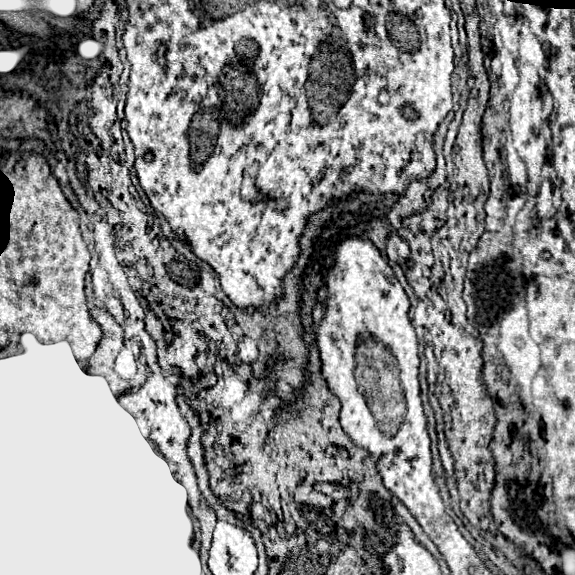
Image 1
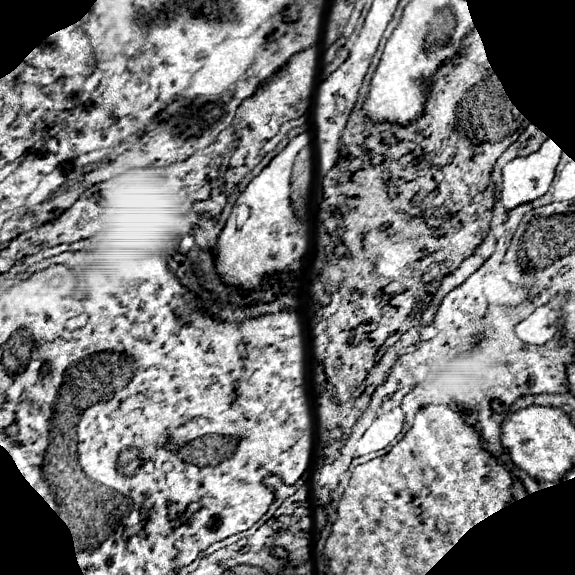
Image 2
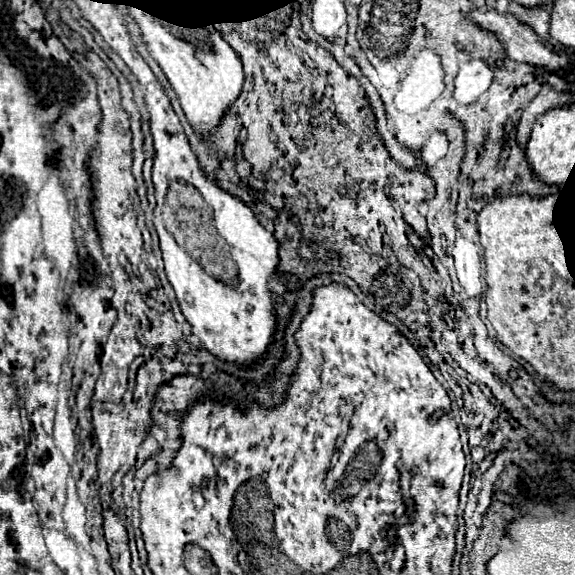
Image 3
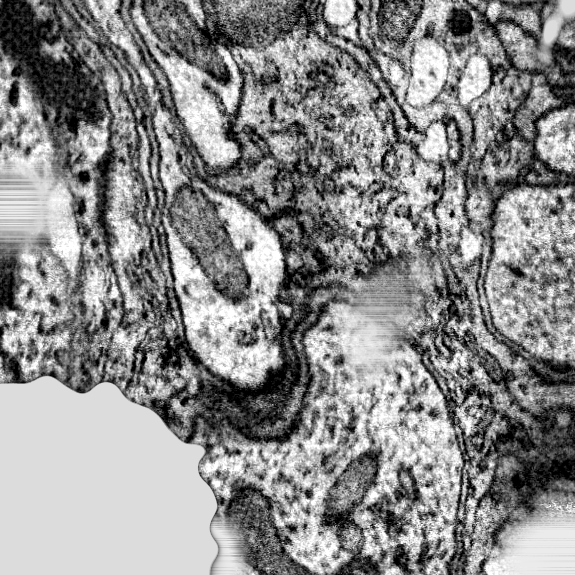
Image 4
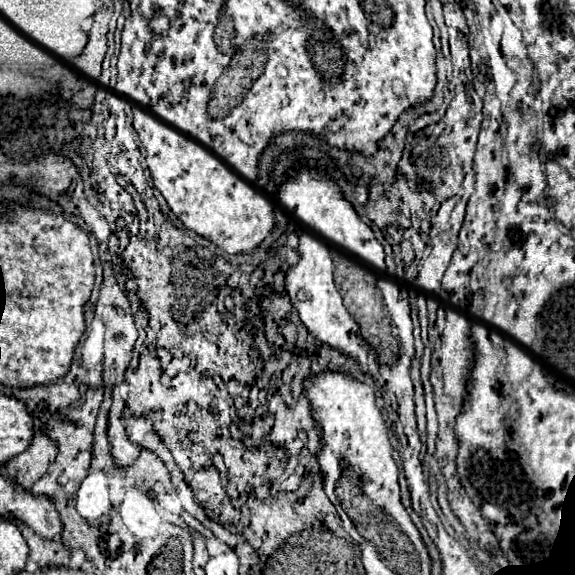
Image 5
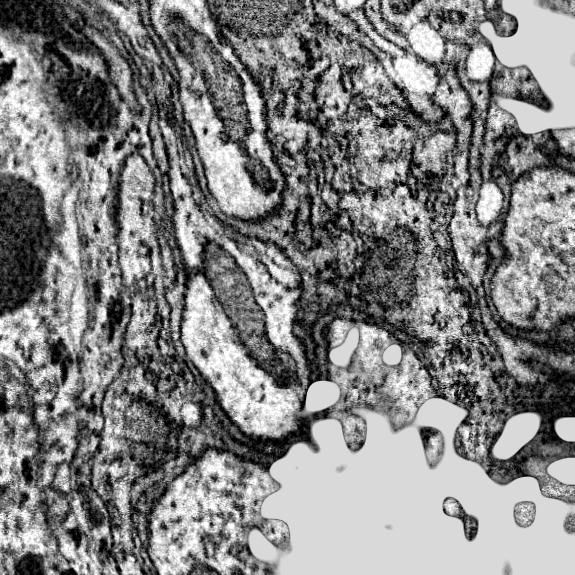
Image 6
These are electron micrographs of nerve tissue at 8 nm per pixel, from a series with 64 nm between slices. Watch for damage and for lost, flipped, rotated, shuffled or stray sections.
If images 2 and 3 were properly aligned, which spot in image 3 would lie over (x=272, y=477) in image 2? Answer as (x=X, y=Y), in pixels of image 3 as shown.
(x=432, y=415)

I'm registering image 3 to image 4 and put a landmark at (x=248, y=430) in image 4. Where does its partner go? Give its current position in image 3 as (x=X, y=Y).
(x=252, y=424)

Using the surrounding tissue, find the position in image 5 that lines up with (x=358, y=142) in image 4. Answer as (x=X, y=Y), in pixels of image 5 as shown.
(x=215, y=426)

